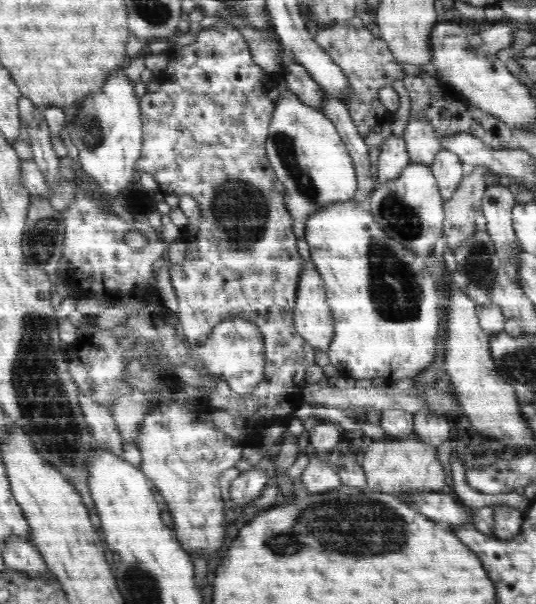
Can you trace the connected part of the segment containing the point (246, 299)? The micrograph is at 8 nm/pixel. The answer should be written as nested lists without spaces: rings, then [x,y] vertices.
[[[216,22],[212,27],[202,29],[195,37],[194,42],[189,45],[184,45],[179,49],[173,49],[172,54],[168,58],[167,67],[163,70],[159,81],[160,87],[157,92],[147,91],[141,98],[139,98],[141,108],[141,118],[143,123],[143,148],[141,151],[142,157],[137,160],[136,166],[138,173],[148,173],[154,177],[154,180],[160,187],[160,192],[165,195],[175,194],[180,197],[182,195],[193,196],[197,202],[201,217],[198,223],[198,232],[196,236],[190,240],[190,243],[185,244],[187,247],[187,254],[184,262],[180,264],[172,263],[169,270],[171,274],[171,283],[175,290],[178,308],[177,317],[179,324],[182,327],[185,342],[190,343],[190,346],[195,347],[203,344],[220,322],[230,320],[234,317],[242,317],[250,324],[254,324],[262,336],[264,342],[264,377],[262,382],[258,382],[258,386],[246,396],[236,396],[230,389],[226,381],[222,381],[216,376],[211,376],[215,379],[216,390],[209,394],[207,403],[213,409],[220,409],[228,412],[238,418],[240,414],[250,414],[250,416],[260,416],[264,418],[262,424],[258,426],[282,425],[294,417],[295,410],[306,401],[306,393],[304,391],[306,368],[314,364],[314,347],[307,342],[296,332],[293,316],[295,309],[295,300],[297,297],[298,281],[300,281],[301,268],[305,266],[298,253],[296,245],[296,236],[292,231],[293,218],[290,216],[290,211],[286,208],[286,201],[283,185],[278,181],[277,175],[274,172],[274,167],[269,163],[269,159],[265,153],[265,143],[269,138],[270,126],[273,118],[272,110],[275,110],[277,102],[272,102],[268,98],[268,92],[272,90],[270,82],[280,82],[282,80],[281,72],[274,72],[274,74],[266,74],[261,66],[254,62],[253,55],[250,52],[246,39],[242,33],[234,26],[226,24],[225,22]]]

